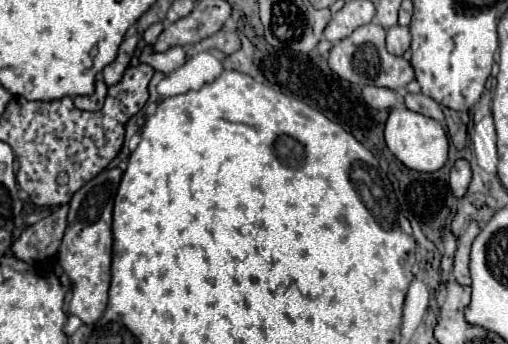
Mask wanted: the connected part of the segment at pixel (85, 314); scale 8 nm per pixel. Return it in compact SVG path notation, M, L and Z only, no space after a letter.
M112 167L90 179L70 201L68 227L58 251L58 261L72 281L70 313L80 317L84 323L96 323L108 305L110 289L110 265L112 265L112 207L114 197L122 179L122 169Z

